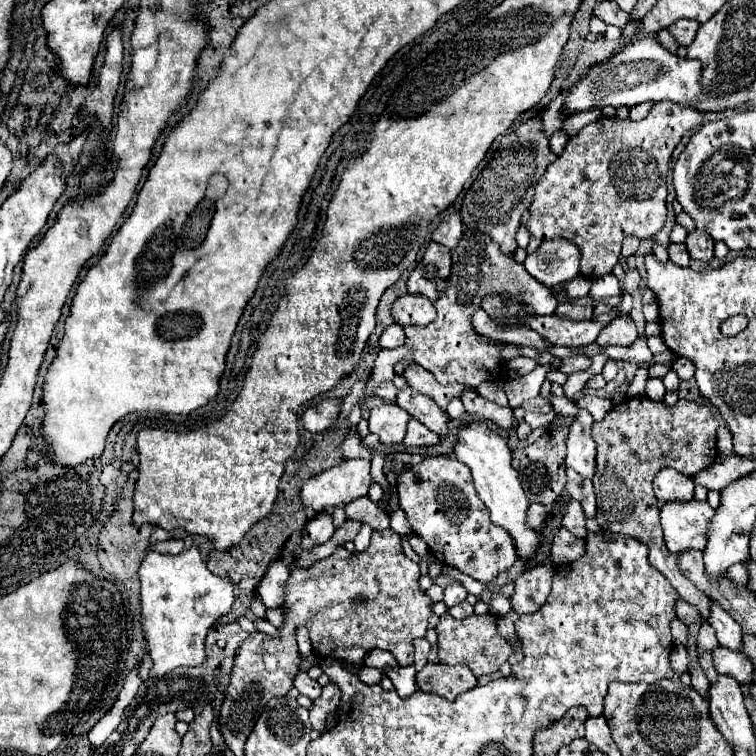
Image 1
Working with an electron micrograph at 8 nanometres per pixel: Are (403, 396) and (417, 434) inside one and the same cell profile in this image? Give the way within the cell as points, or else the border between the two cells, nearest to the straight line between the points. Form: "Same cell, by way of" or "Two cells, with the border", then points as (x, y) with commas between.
Two cells, with the border (411, 418), (417, 419), (441, 438)

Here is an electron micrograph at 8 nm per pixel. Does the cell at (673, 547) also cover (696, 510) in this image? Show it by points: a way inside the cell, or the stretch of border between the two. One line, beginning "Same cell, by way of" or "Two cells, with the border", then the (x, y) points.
Same cell, by way of (677, 546), (675, 521)

